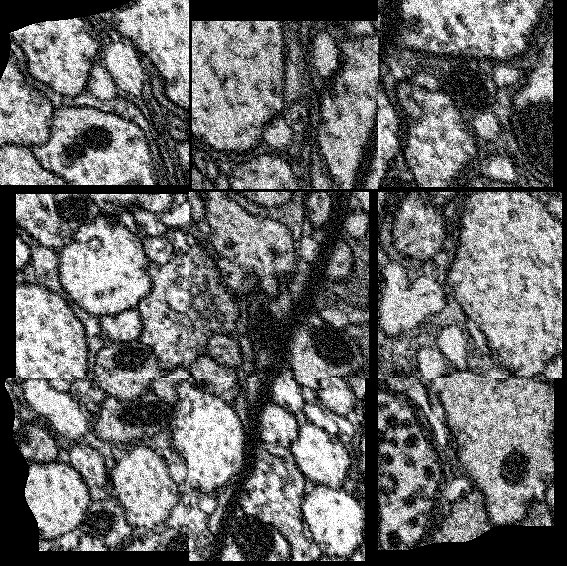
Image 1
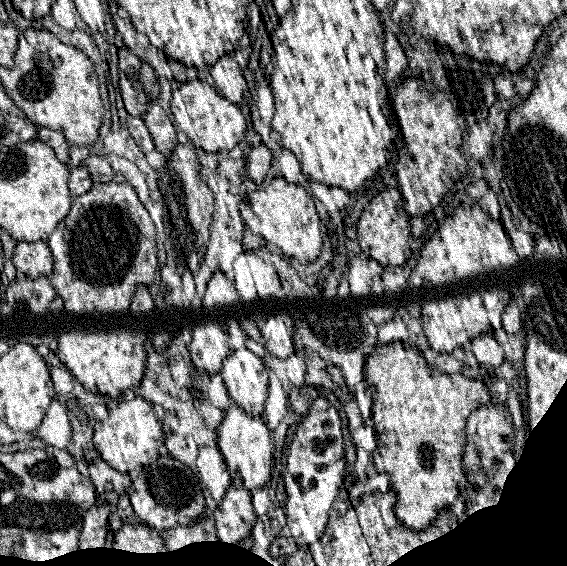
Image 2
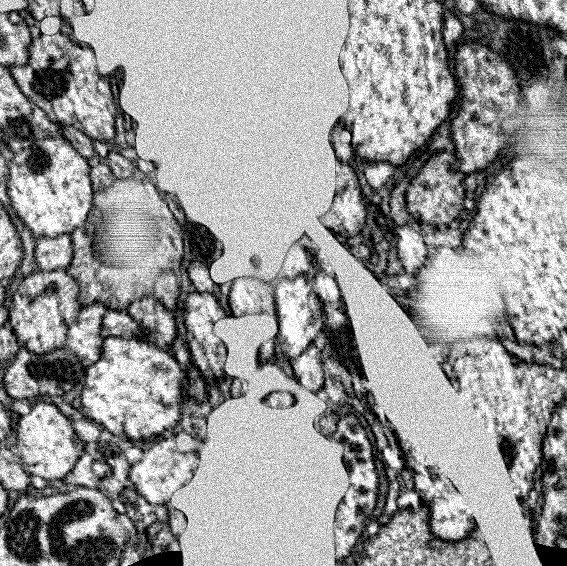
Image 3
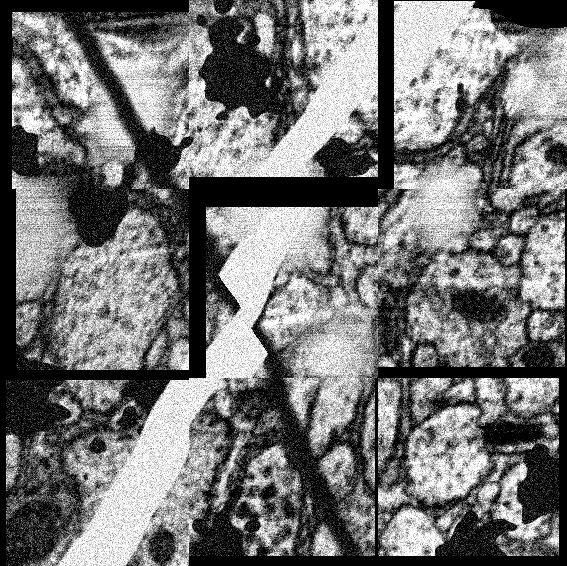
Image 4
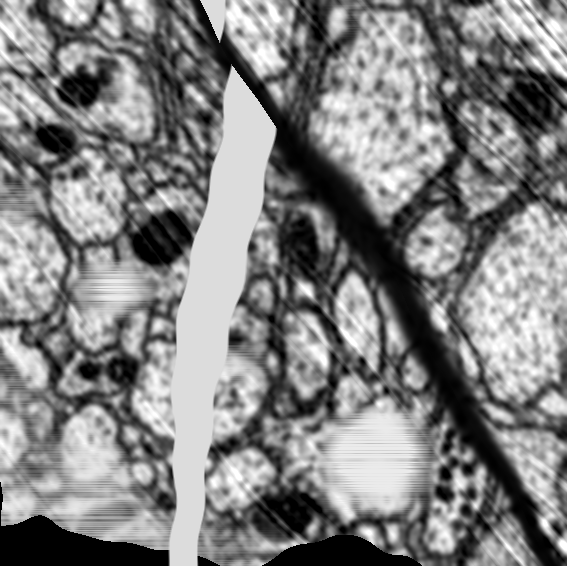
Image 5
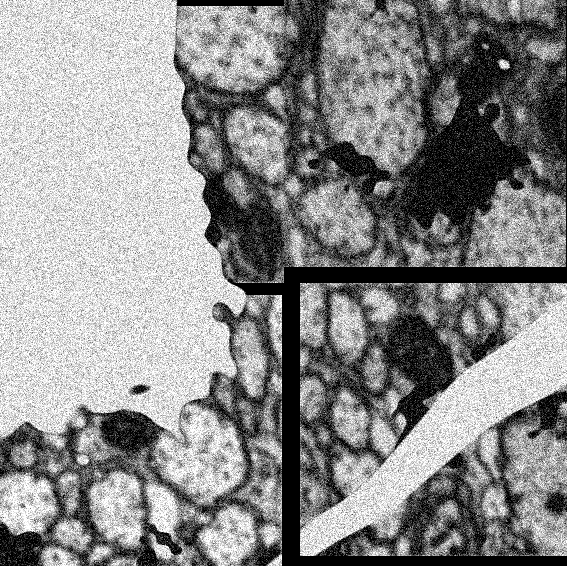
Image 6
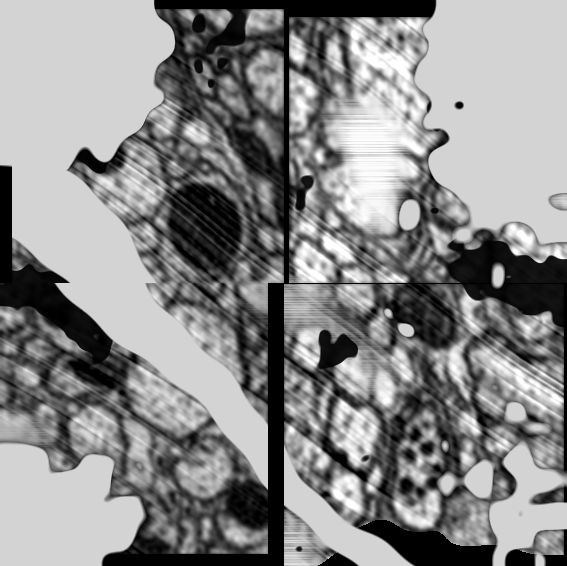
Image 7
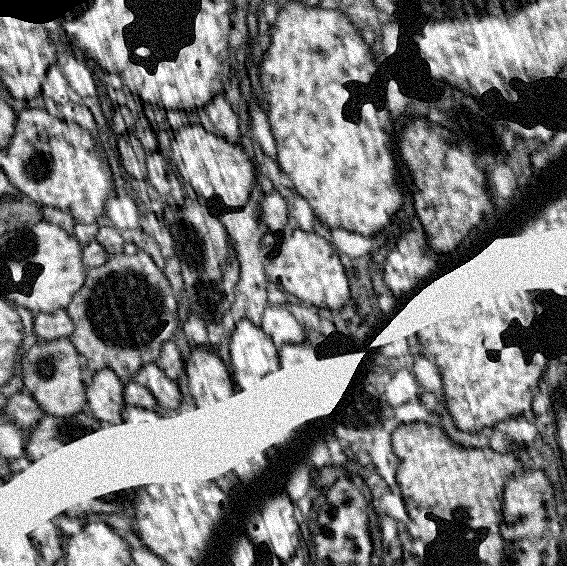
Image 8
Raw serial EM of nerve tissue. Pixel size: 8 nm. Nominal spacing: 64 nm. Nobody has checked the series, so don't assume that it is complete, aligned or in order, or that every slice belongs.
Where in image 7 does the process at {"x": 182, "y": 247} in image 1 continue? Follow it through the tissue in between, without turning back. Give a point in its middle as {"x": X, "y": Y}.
{"x": 187, "y": 151}

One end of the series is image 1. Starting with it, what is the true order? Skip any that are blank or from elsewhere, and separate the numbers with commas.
1, 4, 5, 3, 2, 8, 7, 6

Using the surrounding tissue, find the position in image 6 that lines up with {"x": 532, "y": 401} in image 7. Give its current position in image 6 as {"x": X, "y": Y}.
{"x": 563, "y": 479}

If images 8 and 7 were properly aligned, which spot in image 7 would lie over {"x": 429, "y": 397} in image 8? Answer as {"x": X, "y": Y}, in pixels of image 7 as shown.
{"x": 496, "y": 310}

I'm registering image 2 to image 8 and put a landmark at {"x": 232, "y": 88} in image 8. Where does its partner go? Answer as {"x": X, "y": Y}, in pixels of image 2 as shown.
{"x": 241, "y": 47}

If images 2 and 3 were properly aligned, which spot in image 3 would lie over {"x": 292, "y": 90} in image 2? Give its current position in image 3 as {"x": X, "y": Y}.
{"x": 351, "y": 50}

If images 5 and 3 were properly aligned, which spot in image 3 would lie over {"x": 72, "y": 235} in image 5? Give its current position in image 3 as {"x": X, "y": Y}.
{"x": 28, "y": 225}

